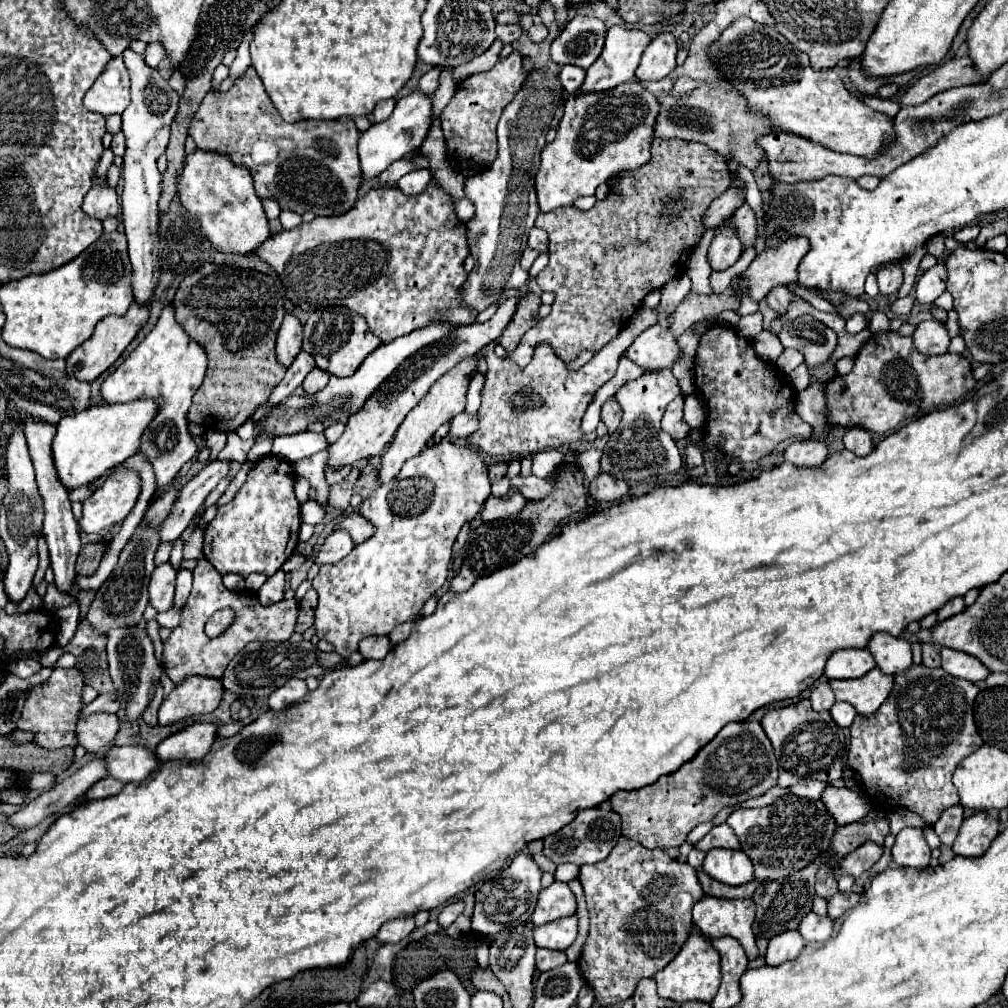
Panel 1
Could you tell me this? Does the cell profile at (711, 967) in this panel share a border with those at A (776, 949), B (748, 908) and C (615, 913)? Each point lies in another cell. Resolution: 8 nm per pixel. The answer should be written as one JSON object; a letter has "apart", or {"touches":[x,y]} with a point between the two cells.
{"A":"apart","B":{"touches":[701,934]},"C":{"touches":[675,955]}}

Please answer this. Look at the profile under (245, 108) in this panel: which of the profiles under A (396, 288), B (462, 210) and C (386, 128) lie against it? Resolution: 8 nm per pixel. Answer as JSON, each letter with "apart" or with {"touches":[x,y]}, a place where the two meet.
{"A":{"touches":[339,213]},"B":"apart","C":{"touches":[358,157]}}

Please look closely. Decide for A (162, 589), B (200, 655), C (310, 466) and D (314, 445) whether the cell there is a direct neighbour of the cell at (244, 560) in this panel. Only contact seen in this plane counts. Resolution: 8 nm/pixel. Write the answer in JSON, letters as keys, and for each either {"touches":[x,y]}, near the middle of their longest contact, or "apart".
{"A":"apart","B":{"touches":[213,566]},"C":{"touches":[294,469]},"D":{"touches":[282,457]}}

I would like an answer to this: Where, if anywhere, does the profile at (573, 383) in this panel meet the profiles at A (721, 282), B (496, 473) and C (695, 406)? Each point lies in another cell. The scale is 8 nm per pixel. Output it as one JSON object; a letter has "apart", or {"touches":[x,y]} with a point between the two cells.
{"A":"apart","B":{"touches":[503,459]},"C":"apart"}

